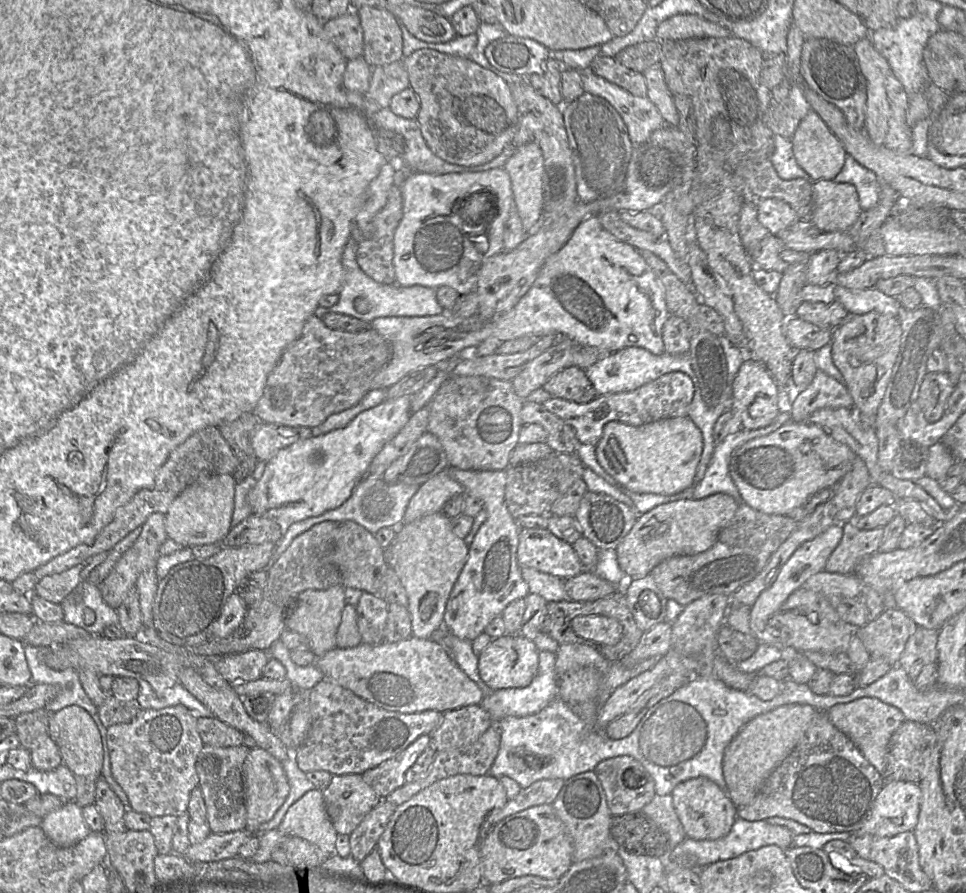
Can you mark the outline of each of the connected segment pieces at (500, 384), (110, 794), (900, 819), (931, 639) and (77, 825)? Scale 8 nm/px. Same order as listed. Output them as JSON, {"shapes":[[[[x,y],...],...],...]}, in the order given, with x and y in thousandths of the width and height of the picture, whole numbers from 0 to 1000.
{"shapes":[[[[502,421],[465,422],[443,452],[442,483],[450,487],[458,497],[464,523],[491,527],[524,526],[529,506],[537,497],[537,484],[541,477],[538,461],[543,448],[533,440],[529,427]]],[[[106,869],[98,876],[97,901],[108,919],[107,932],[125,933],[131,929],[127,918],[129,904]]],[[[917,875],[908,890],[900,917],[885,933],[924,937],[945,931],[950,920],[953,884],[938,875]]],[[[950,702],[939,717],[930,745],[943,761],[947,763],[958,745],[970,740],[971,709],[970,704]]],[[[77,897],[49,912],[41,927],[48,937],[61,948],[72,948],[87,940],[94,929],[85,915],[84,904]]]]}

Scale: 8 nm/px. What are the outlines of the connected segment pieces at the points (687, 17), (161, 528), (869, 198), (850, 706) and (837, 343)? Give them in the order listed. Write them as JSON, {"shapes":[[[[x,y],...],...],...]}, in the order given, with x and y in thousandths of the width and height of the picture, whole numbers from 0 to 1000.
{"shapes":[[[[701,16],[686,24],[679,32],[679,44],[705,45],[714,43],[752,43],[756,34],[719,16]]],[[[158,574],[147,588],[146,598],[139,609],[124,624],[113,644],[102,654],[105,667],[110,676],[121,682],[133,665],[140,660],[143,645],[153,635],[161,634],[166,624],[166,611],[174,604],[171,592],[171,576]]],[[[881,175],[876,176],[871,191],[861,203],[885,211],[891,237],[903,234],[910,226],[914,205],[904,191],[893,187]]],[[[894,781],[882,786],[863,789],[854,796],[858,807],[880,826],[893,847],[915,871],[918,843],[924,821],[935,810],[937,803],[933,795],[905,781]]],[[[900,349],[880,353],[863,368],[860,381],[861,403],[874,423],[883,446],[884,458],[894,468],[906,468],[932,394],[934,366],[930,355]]]]}

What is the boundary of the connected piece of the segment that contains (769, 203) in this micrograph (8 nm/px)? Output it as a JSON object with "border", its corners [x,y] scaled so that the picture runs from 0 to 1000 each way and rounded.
{"border":[[[806,223],[784,224],[784,243],[799,263],[828,247],[819,231]]]}

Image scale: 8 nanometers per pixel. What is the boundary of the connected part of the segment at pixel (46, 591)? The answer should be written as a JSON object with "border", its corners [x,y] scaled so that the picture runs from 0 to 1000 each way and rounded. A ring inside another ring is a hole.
{"border":[[[112,619],[98,620],[66,641],[45,646],[38,652],[35,665],[62,676],[80,656],[90,651],[93,641],[111,625]]]}

